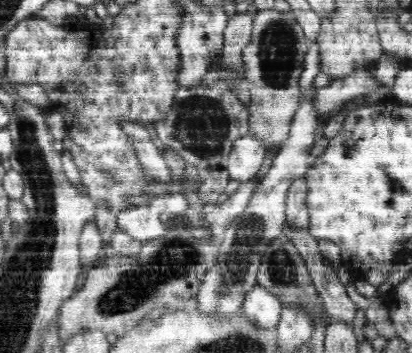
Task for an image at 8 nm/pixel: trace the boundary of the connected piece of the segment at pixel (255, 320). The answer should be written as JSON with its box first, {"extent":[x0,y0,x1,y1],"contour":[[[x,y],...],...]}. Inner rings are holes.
{"extent":[241,286,283,330],"contour":[[[254,286],[246,294],[241,311],[253,328],[272,330],[276,328],[283,310],[282,302],[262,286]]]}

